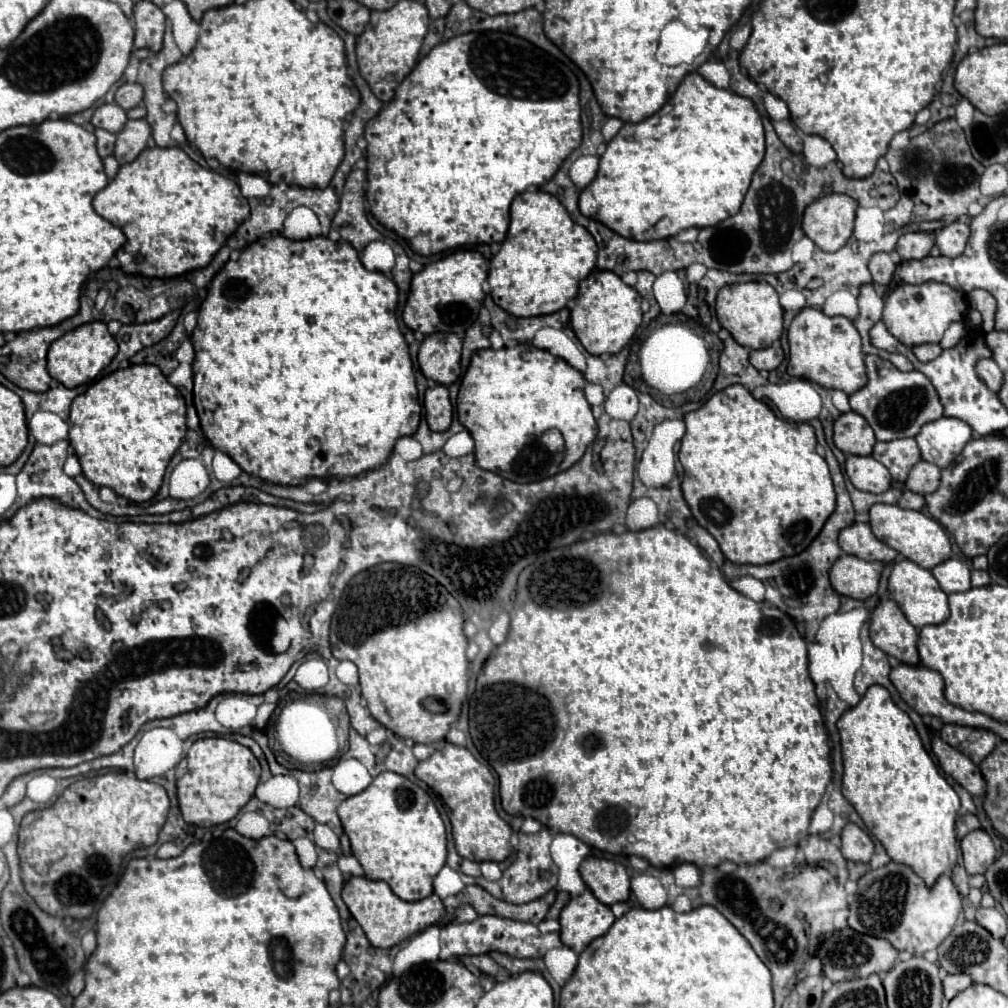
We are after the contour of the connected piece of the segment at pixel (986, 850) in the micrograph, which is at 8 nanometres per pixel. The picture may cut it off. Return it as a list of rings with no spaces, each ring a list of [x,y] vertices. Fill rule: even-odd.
[[[974,830],[966,834],[960,842],[960,848],[968,874],[984,874],[996,858],[994,842],[984,830]]]

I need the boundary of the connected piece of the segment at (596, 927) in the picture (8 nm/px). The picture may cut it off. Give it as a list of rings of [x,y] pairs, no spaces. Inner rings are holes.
[[[590,890],[570,898],[560,914],[560,938],[580,954],[594,938],[604,936],[614,922],[612,910],[598,902]]]

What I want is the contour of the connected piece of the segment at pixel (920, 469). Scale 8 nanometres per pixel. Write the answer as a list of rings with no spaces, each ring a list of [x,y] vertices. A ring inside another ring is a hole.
[[[920,460],[910,470],[904,486],[916,494],[930,494],[940,486],[940,468],[926,462],[926,460]]]

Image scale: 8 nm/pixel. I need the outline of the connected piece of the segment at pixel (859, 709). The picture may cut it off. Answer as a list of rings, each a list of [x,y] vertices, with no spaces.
[[[870,686],[860,704],[846,710],[836,726],[840,732],[844,758],[842,794],[860,814],[870,834],[880,840],[880,844],[896,864],[910,866],[926,882],[928,888],[932,888],[940,876],[950,876],[958,858],[956,814],[960,810],[960,798],[924,750],[908,714],[892,702],[888,690],[882,690],[882,686]]]

